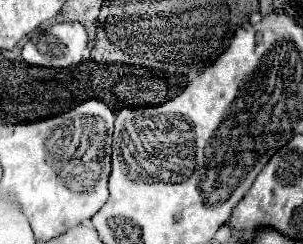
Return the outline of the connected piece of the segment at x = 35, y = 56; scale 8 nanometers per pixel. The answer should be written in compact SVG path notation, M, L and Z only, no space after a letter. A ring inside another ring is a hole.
M56 23L44 31L32 33L22 49L22 57L28 65L38 67L74 67L90 59L88 33L82 23Z

